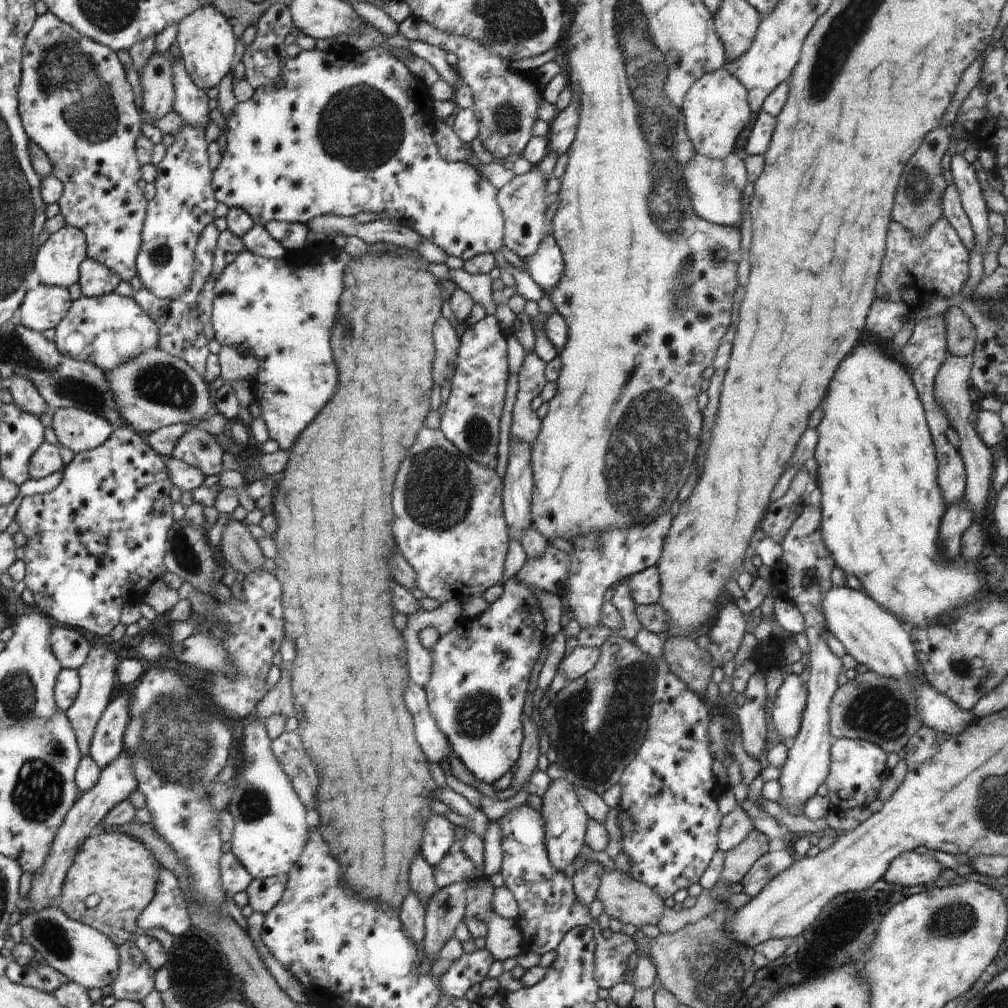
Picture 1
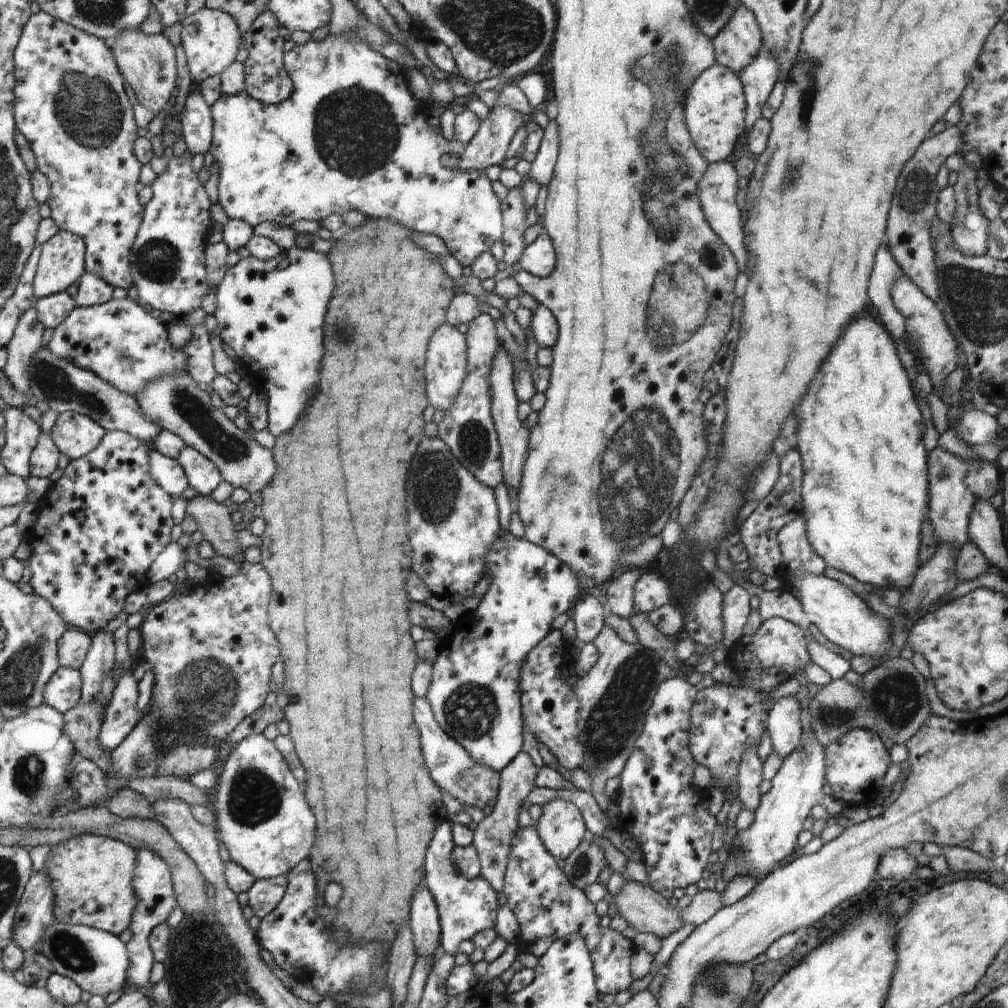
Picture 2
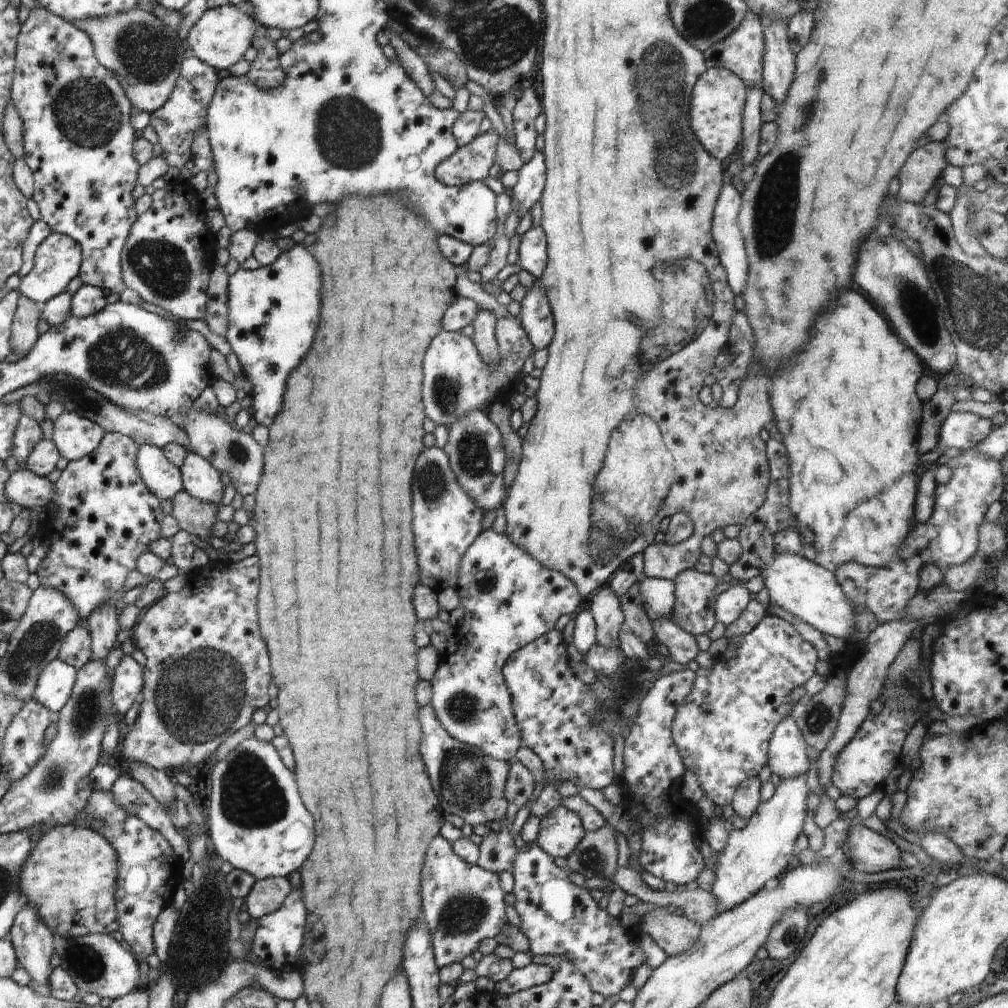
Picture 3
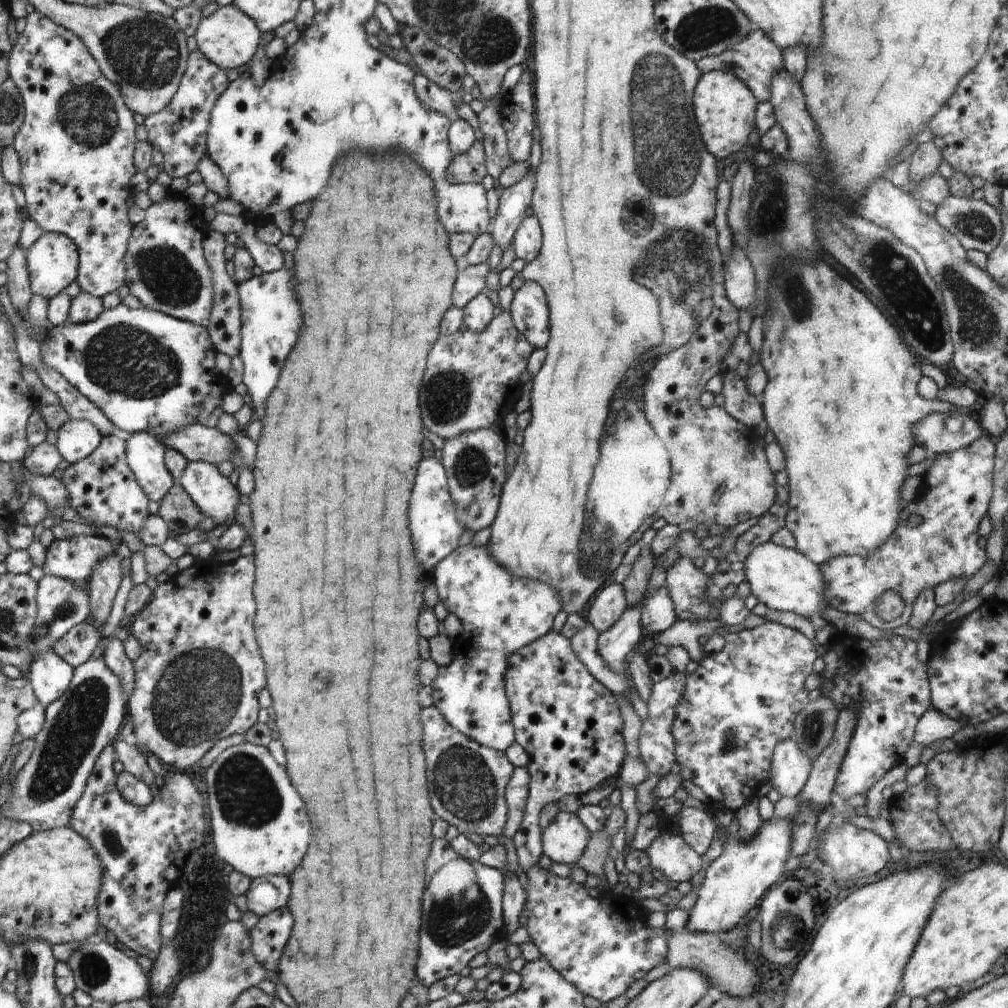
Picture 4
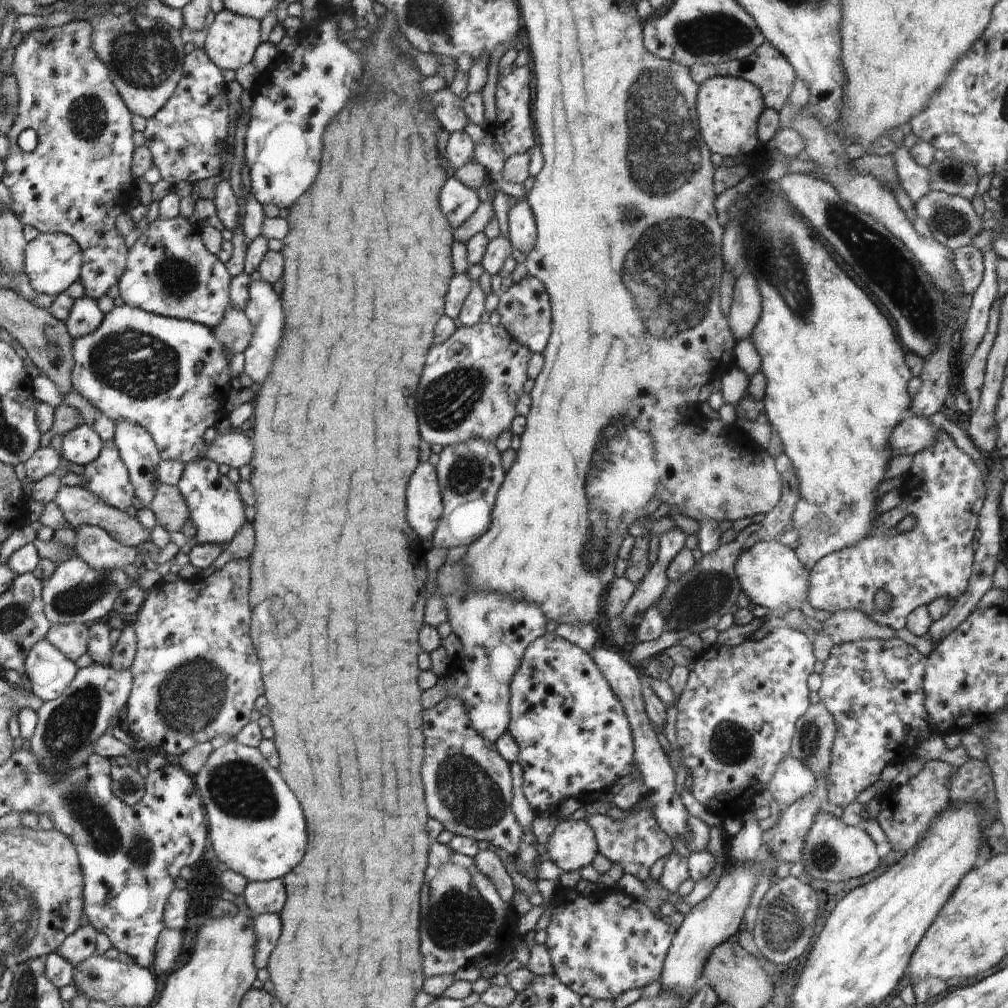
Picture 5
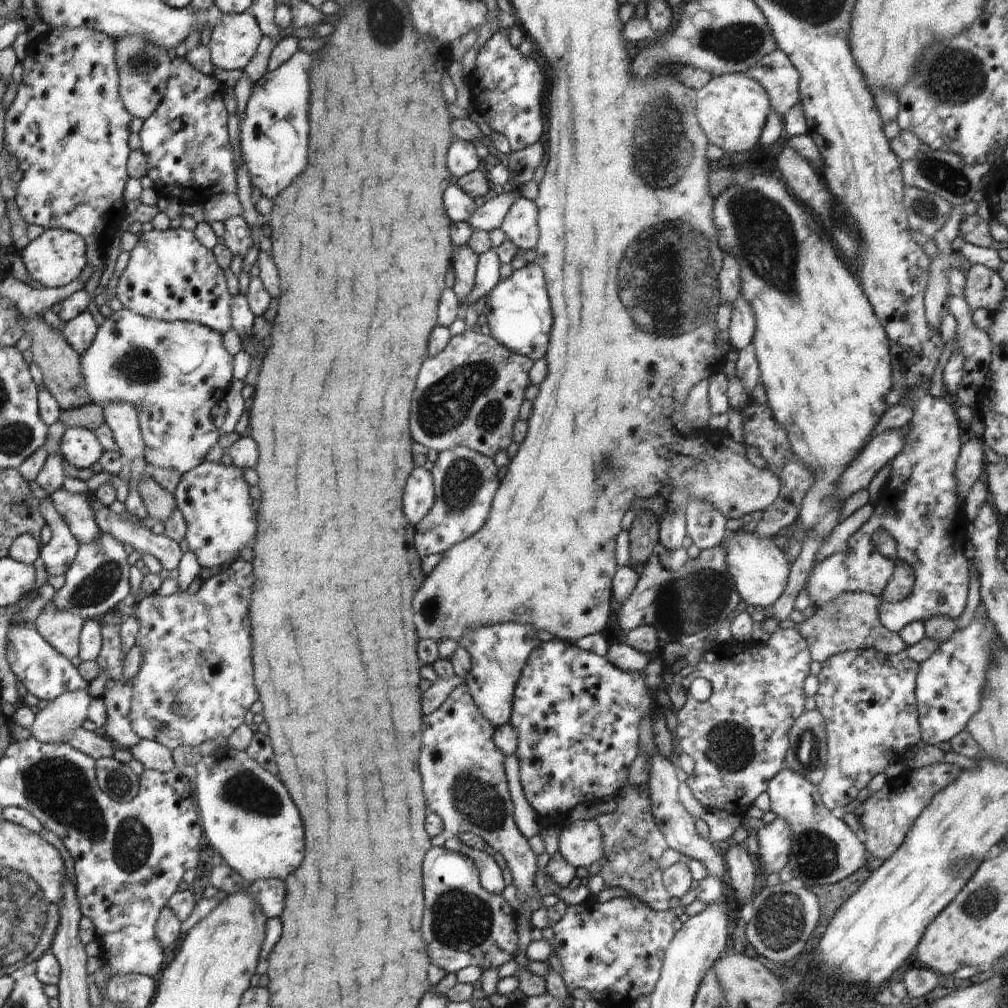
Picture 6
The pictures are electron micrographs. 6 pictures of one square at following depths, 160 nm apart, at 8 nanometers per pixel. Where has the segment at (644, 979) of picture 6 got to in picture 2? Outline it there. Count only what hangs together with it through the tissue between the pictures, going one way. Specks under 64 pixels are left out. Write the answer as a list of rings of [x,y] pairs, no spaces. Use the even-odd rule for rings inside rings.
[[[536,824],[528,828],[518,827],[511,840],[511,851],[503,878],[506,905],[516,915],[520,927],[520,942],[536,944],[538,940],[562,939],[578,933],[589,948],[596,975],[596,988],[602,994],[616,994],[629,990],[633,978],[631,958],[636,951],[632,940],[612,927],[601,928],[601,919],[582,889],[570,884],[566,873],[558,867],[536,830]]]

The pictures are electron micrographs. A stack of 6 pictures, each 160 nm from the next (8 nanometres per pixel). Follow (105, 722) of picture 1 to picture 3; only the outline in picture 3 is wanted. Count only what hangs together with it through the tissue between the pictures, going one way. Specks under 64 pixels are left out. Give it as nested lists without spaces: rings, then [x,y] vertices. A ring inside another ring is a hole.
[[[122,655],[111,678],[111,697],[114,711],[126,713],[140,699],[143,692],[143,666],[132,658]]]

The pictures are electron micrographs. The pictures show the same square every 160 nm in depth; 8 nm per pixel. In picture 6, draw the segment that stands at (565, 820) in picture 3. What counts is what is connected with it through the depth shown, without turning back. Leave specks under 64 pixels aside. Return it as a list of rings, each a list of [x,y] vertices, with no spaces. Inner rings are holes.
[[[595,819],[562,823],[558,854],[575,870],[589,868],[594,862],[599,862],[602,852],[602,834]]]

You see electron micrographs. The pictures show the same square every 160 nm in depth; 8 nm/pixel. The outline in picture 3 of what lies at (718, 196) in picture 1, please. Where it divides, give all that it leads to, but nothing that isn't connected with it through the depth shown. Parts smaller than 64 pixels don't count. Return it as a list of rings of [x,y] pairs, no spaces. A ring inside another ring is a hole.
[[[723,184],[717,203],[715,204],[711,231],[713,239],[715,240],[718,258],[726,271],[729,287],[732,289],[735,296],[737,294],[743,294],[749,273],[744,237],[737,223],[740,207],[741,194],[736,190],[736,187]]]

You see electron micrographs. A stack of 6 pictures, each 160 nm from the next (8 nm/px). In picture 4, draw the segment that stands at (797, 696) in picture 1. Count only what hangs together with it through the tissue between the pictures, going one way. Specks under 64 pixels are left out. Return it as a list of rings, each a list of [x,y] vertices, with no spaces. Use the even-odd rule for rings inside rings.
[[[780,740],[772,752],[769,780],[781,797],[796,797],[802,793],[811,770],[806,752],[792,740]]]

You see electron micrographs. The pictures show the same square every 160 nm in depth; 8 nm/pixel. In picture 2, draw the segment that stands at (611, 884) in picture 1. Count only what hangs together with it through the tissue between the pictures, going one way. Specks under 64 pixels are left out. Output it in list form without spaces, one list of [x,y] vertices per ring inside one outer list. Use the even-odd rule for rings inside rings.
[[[626,882],[619,894],[608,898],[638,933],[652,933],[663,939],[684,926],[678,909],[670,908],[668,899],[650,885]]]

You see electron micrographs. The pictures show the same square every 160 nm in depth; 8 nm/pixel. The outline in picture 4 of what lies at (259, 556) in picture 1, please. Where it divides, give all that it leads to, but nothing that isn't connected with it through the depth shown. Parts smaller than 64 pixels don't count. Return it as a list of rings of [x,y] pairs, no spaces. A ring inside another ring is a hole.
[[[176,482],[162,498],[157,516],[168,524],[171,532],[183,535],[197,528],[205,515]]]

